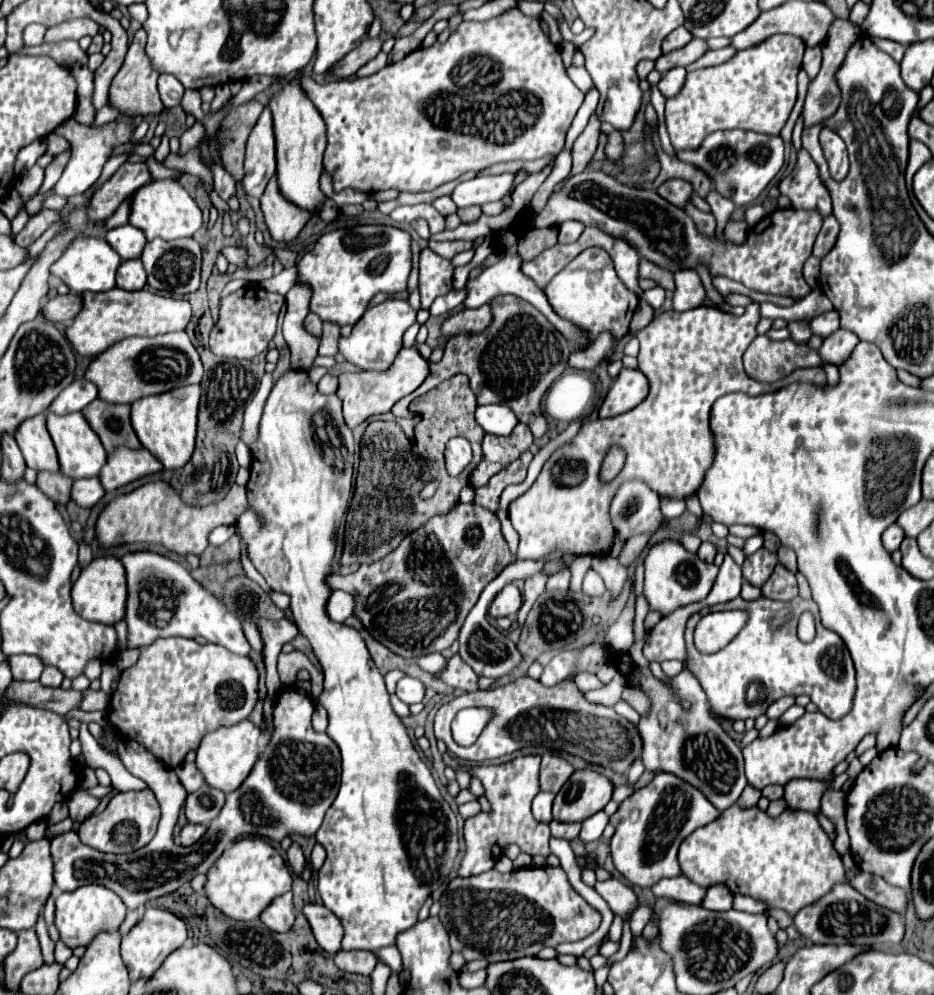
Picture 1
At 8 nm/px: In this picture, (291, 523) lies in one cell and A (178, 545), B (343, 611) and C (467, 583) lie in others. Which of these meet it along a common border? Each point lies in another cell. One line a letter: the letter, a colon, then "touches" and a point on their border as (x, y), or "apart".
A: touches (247, 506)
B: touches (327, 609)
C: touches (328, 583)

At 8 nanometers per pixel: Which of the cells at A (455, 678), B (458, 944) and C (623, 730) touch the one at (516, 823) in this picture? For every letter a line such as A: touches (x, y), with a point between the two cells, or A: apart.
A: apart
B: touches (477, 874)
C: touches (452, 754)

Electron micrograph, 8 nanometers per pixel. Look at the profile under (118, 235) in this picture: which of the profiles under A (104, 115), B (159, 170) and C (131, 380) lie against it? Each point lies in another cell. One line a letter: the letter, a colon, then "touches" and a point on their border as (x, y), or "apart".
A: apart
B: apart
C: apart

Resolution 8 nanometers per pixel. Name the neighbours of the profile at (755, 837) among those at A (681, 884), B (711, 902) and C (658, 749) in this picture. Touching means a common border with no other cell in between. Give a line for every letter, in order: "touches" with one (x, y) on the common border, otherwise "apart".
A: touches (693, 881)
B: touches (723, 885)
C: touches (727, 807)

